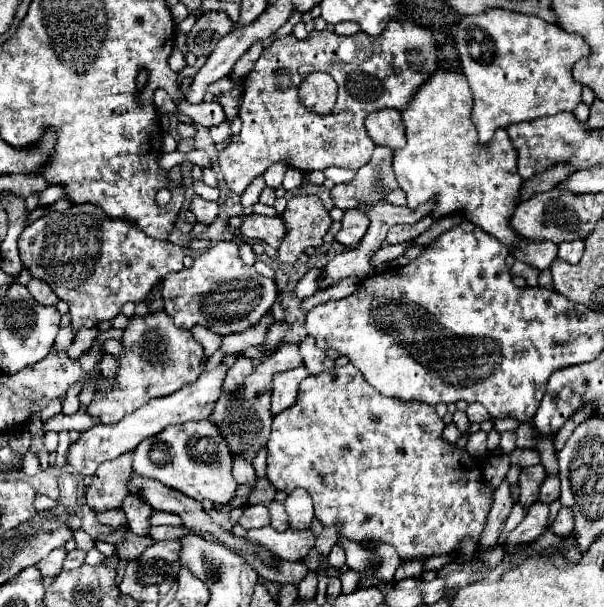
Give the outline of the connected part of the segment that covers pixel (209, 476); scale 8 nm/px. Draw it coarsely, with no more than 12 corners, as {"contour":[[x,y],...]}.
{"contour":[[211,421],[139,443],[137,475],[229,503],[231,451]]}

